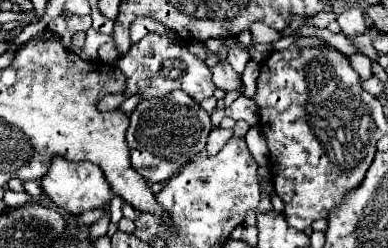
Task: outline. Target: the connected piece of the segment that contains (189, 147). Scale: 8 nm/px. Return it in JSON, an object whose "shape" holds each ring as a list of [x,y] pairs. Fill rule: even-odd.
{"shape":[[[170,91],[162,99],[144,99],[130,113],[130,127],[126,133],[132,165],[148,183],[164,183],[206,149],[210,131],[210,115],[184,91]]]}

